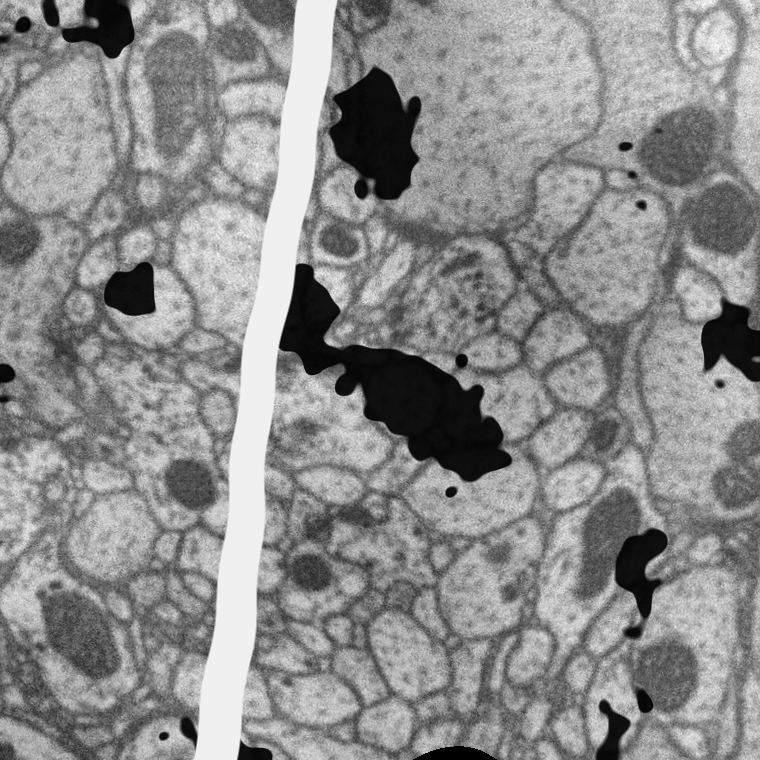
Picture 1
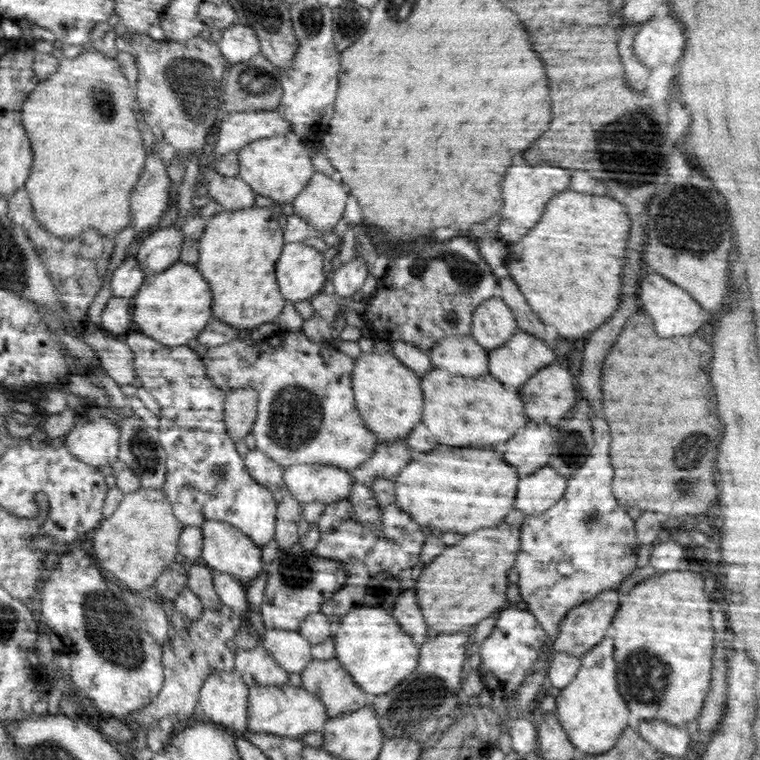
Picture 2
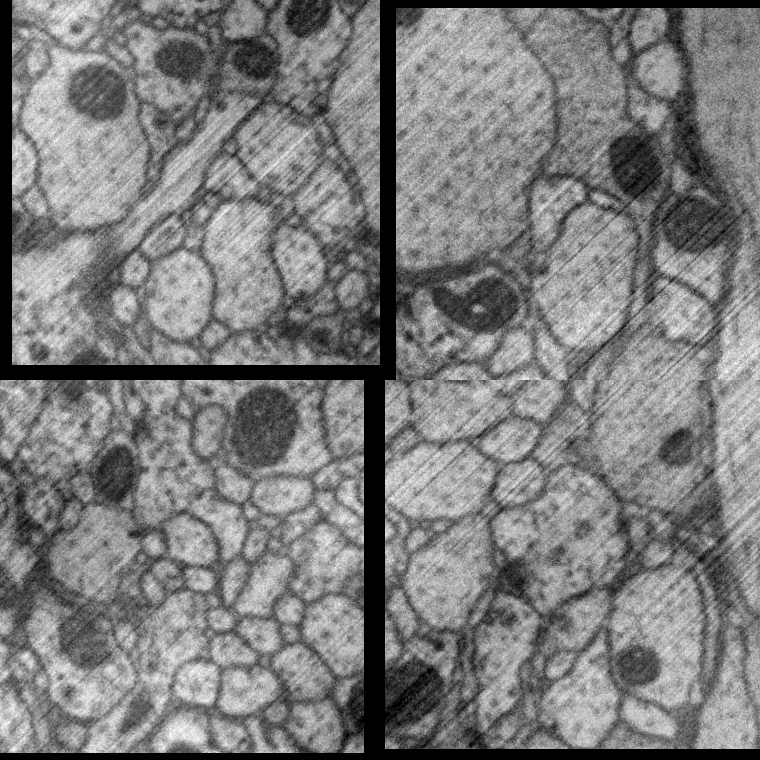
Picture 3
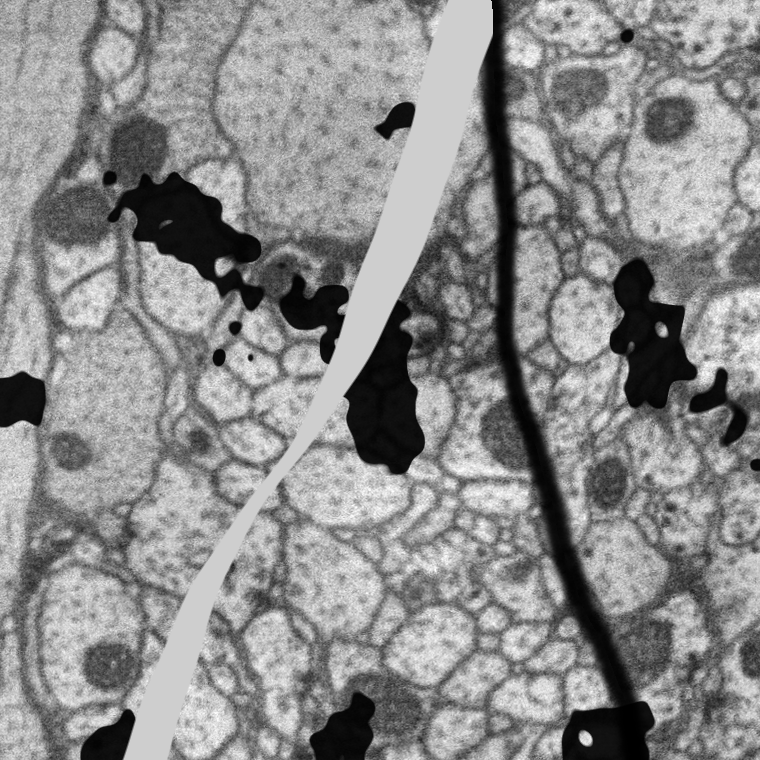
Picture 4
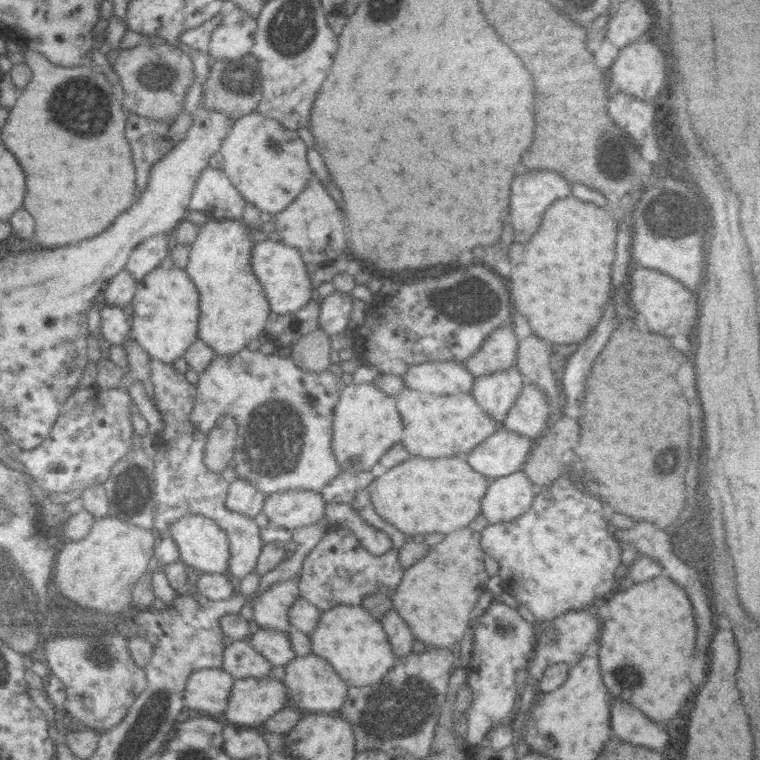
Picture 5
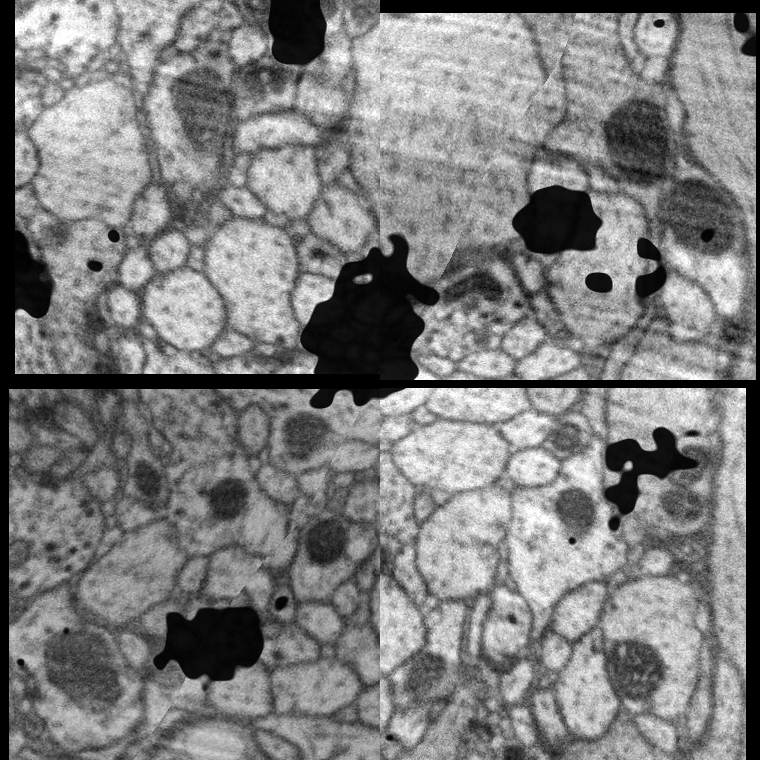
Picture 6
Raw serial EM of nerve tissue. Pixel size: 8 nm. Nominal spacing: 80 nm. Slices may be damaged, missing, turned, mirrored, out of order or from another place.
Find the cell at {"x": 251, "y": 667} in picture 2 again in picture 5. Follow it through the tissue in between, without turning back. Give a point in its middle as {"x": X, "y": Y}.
{"x": 240, "y": 660}

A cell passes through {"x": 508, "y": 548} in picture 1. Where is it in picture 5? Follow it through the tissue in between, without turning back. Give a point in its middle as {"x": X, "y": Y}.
{"x": 435, "y": 597}

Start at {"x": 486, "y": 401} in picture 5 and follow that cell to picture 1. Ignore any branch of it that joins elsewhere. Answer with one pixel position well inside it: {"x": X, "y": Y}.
{"x": 561, "y": 332}

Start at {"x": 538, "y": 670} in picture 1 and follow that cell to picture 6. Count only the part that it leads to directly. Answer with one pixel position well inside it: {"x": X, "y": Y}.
{"x": 509, "y": 626}

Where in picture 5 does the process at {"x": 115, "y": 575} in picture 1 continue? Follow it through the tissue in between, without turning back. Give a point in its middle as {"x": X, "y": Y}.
{"x": 98, "y": 573}

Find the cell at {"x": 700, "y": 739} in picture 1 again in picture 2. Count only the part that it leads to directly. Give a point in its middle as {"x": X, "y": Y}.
{"x": 664, "y": 737}

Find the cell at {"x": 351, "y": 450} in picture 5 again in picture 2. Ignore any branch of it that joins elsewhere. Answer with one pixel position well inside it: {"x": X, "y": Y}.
{"x": 388, "y": 395}

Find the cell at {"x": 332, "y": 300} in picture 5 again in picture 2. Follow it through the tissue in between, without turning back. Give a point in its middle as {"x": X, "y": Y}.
{"x": 347, "y": 279}

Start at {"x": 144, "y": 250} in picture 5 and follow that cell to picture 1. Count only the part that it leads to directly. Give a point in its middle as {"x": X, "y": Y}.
{"x": 136, "y": 244}

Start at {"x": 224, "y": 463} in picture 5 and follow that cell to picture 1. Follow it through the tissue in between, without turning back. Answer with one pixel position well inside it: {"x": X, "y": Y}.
{"x": 218, "y": 412}

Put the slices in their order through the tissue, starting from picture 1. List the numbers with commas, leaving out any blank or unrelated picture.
1, 6, 2, 4, 3, 5

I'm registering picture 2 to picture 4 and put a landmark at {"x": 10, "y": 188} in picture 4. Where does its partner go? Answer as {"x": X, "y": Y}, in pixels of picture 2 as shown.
{"x": 752, "y": 187}

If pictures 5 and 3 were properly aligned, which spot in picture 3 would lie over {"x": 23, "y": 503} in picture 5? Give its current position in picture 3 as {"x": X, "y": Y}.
{"x": 7, "y": 495}

